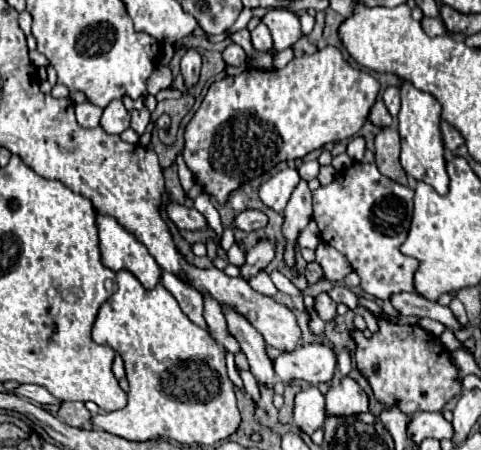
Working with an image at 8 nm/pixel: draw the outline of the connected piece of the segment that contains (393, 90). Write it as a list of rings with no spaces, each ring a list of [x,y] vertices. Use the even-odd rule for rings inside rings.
[[[396,86],[386,88],[386,92],[384,92],[382,98],[384,98],[384,104],[386,104],[388,112],[392,114],[392,118],[396,118],[398,110],[400,110],[400,88],[396,88]]]

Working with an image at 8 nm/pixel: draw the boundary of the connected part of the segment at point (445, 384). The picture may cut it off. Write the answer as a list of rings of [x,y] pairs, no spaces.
[[[378,318],[378,330],[372,334],[372,338],[366,338],[360,330],[352,330],[350,338],[354,340],[356,348],[354,348],[354,360],[356,360],[356,368],[358,372],[368,380],[374,398],[384,406],[384,408],[394,408],[398,406],[400,412],[414,416],[418,412],[442,412],[442,408],[446,406],[448,400],[452,400],[454,396],[462,394],[462,384],[460,384],[460,376],[456,366],[452,364],[450,352],[442,346],[442,342],[432,336],[430,332],[426,332],[420,326],[400,326],[394,322],[388,322],[384,318]]]

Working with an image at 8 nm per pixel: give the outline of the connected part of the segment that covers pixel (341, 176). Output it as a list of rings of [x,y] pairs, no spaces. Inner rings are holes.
[[[354,162],[350,168],[336,174],[334,182],[312,192],[314,220],[318,222],[322,240],[340,250],[354,272],[362,278],[364,292],[388,300],[394,292],[412,292],[414,270],[418,262],[400,252],[408,236],[412,220],[414,190],[402,186],[378,172],[376,164]]]

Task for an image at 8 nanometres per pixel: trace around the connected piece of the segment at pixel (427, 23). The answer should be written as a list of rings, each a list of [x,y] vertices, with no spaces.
[[[424,18],[422,20],[422,28],[430,36],[444,36],[444,34],[448,34],[448,30],[446,30],[446,26],[444,26],[444,22],[440,18]]]

